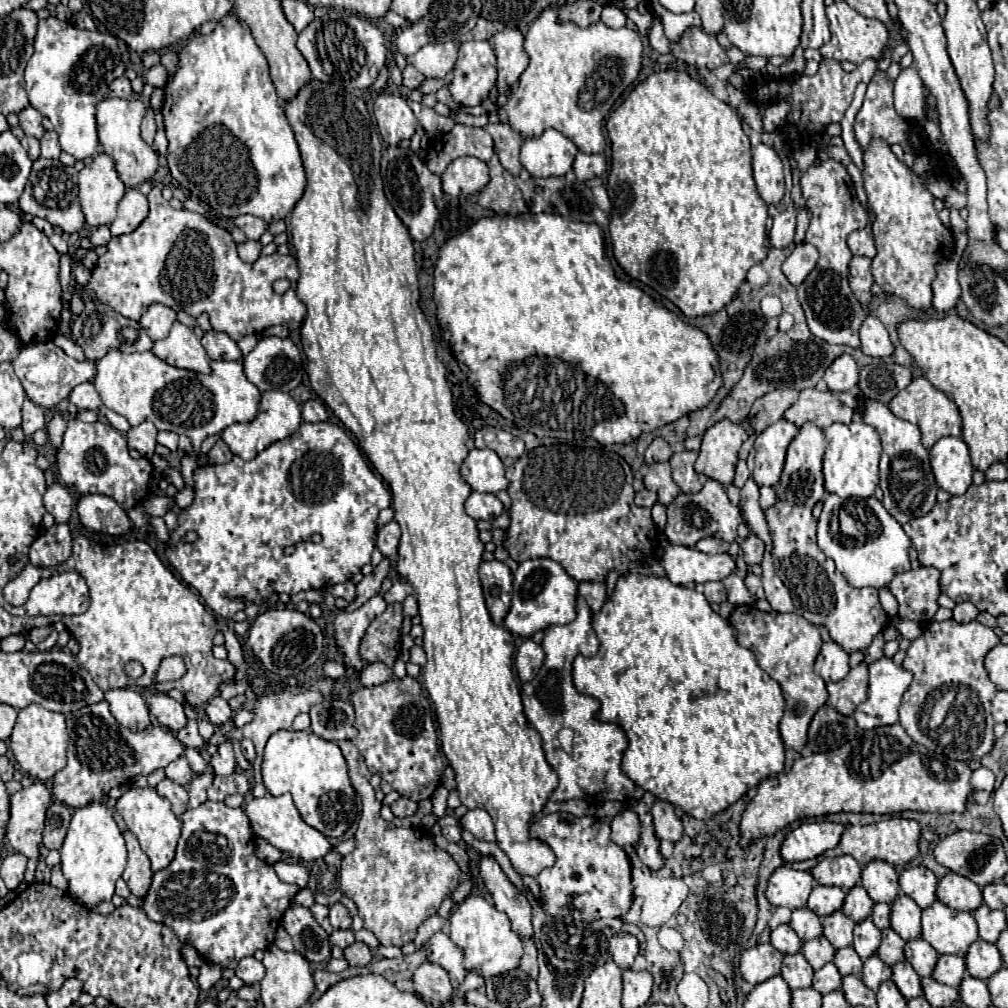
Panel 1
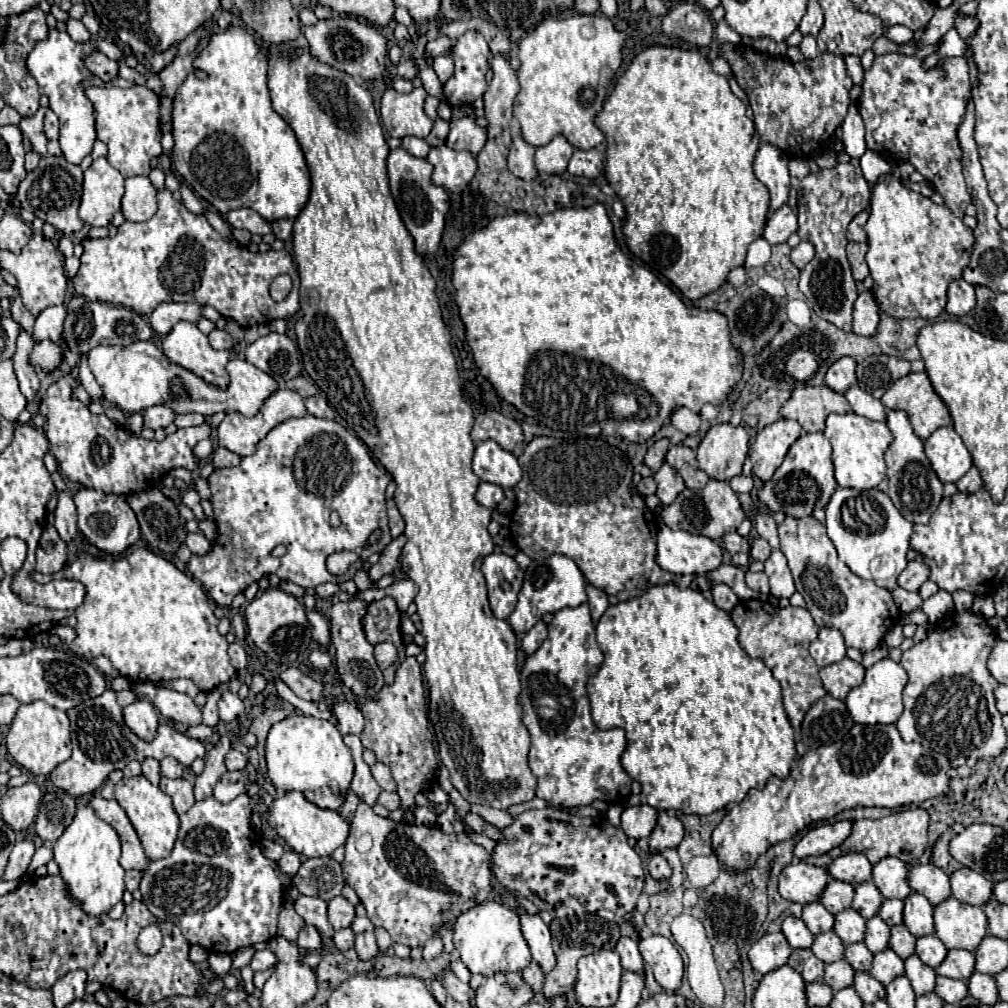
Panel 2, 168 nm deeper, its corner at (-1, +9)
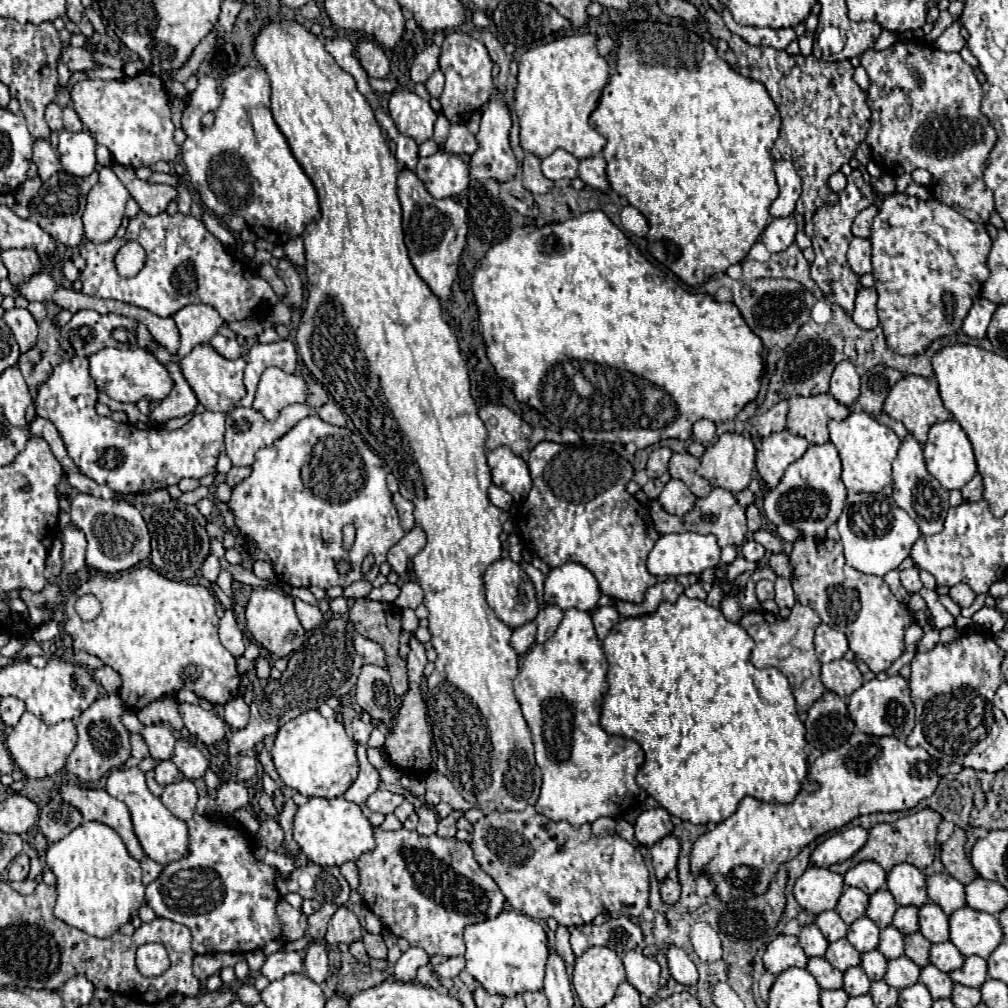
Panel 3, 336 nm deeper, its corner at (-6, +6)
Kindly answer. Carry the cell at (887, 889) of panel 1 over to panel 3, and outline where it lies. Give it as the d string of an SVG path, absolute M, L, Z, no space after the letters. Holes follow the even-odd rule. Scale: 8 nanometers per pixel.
M897 864L887 874L887 888L901 906L917 906L929 902L925 874L911 864Z

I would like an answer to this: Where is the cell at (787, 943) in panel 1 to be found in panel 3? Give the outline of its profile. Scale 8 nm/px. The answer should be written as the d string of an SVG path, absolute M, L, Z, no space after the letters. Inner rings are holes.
M815 924L803 926L803 930L799 934L799 942L801 942L801 946L803 946L803 950L807 952L809 958L825 956L827 946L829 946L829 942L825 940L825 936L821 934L821 930Z

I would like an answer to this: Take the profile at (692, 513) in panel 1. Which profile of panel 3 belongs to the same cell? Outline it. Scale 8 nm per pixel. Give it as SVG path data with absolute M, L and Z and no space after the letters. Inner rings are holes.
M713 488L709 496L699 498L695 508L687 512L685 516L671 516L661 508L657 500L651 500L651 518L655 524L655 530L659 534L671 534L671 532L703 532L703 534L713 534L717 538L719 548L725 546L741 546L747 538L747 522L745 522L745 510L739 508L735 496L723 488Z

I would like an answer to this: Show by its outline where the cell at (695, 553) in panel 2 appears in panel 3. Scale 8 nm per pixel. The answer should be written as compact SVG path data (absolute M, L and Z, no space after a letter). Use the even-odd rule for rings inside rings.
M683 532L683 534L665 534L661 536L647 558L647 570L653 576L679 576L679 574L701 574L707 568L719 564L719 546L715 536Z

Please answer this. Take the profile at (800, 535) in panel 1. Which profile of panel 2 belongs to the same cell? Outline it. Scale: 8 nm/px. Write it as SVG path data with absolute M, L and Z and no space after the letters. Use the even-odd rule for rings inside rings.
M790 517L778 525L782 553L788 559L796 591L810 605L812 615L820 615L822 627L834 627L842 633L848 647L862 649L862 653L876 649L886 631L900 621L900 609L896 607L888 589L878 587L874 581L854 575L836 555L832 541L826 535L826 527L814 517Z

